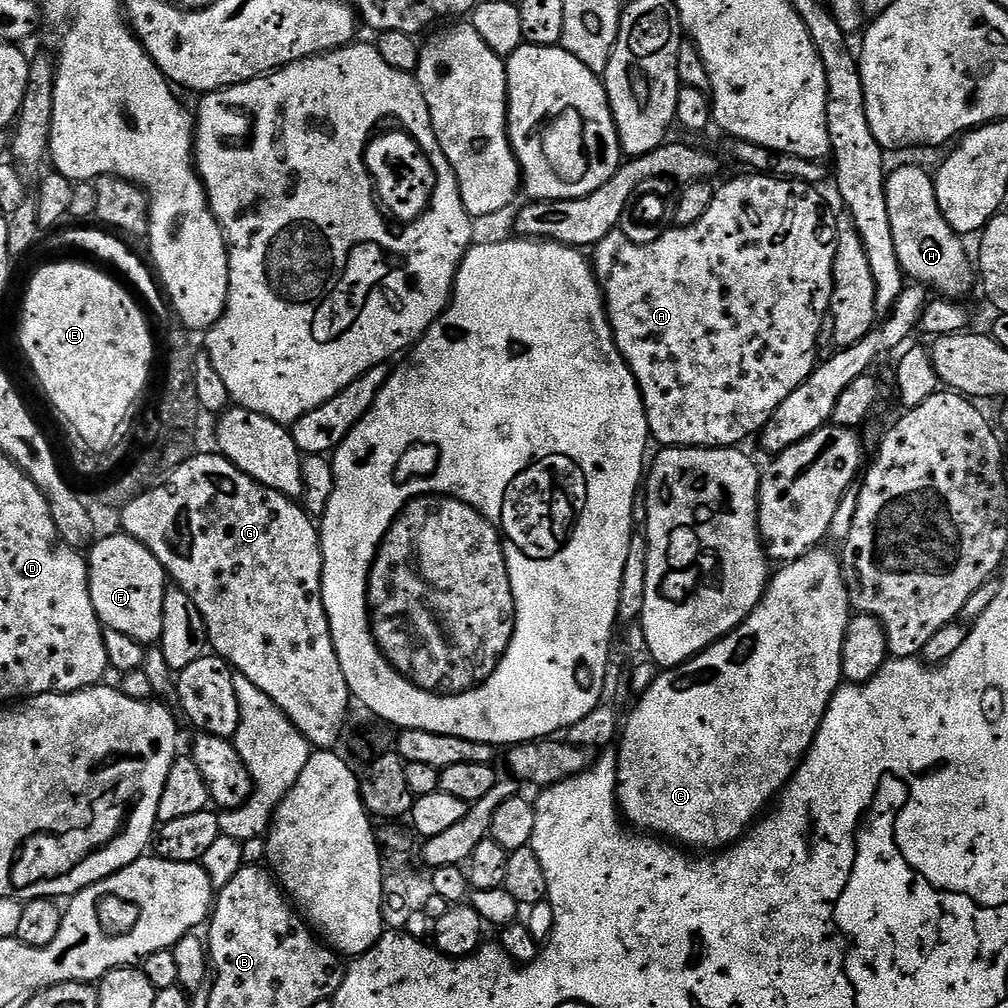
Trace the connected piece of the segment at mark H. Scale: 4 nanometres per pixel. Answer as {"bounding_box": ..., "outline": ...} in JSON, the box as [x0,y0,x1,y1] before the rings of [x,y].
{"bounding_box":[884,164,974,298],"outline":[[[904,164],[887,173],[884,189],[886,206],[890,214],[890,230],[894,230],[894,250],[898,250],[898,262],[909,281],[927,286],[933,293],[944,298],[964,298],[972,288],[974,264],[968,261],[965,241],[946,222],[936,197],[936,182],[931,171],[919,168],[916,164]]]}

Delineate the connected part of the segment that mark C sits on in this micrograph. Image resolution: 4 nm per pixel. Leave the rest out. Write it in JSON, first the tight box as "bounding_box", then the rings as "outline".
{"bounding_box":[616,546,850,850],"outline":[[[824,546],[814,548],[802,559],[785,563],[781,567],[784,569],[769,579],[764,597],[760,599],[756,609],[732,633],[723,636],[706,651],[693,656],[684,664],[661,671],[656,681],[645,692],[639,693],[637,700],[640,701],[637,702],[636,709],[629,714],[628,721],[626,719],[623,721],[622,735],[618,740],[620,752],[618,751],[616,762],[616,802],[620,806],[623,819],[629,825],[645,833],[667,838],[688,850],[696,850],[692,848],[723,850],[743,840],[749,829],[761,819],[765,809],[792,781],[796,769],[812,749],[812,743],[818,734],[832,695],[842,684],[842,642],[846,638],[846,626],[850,619],[848,588],[844,584],[841,557],[837,553],[835,556],[834,553],[827,552],[826,549]]]}

